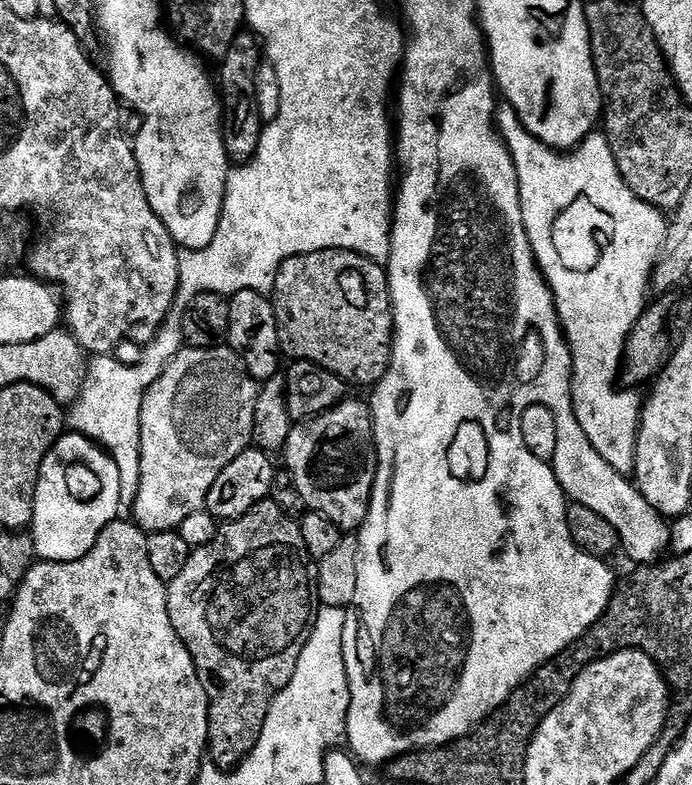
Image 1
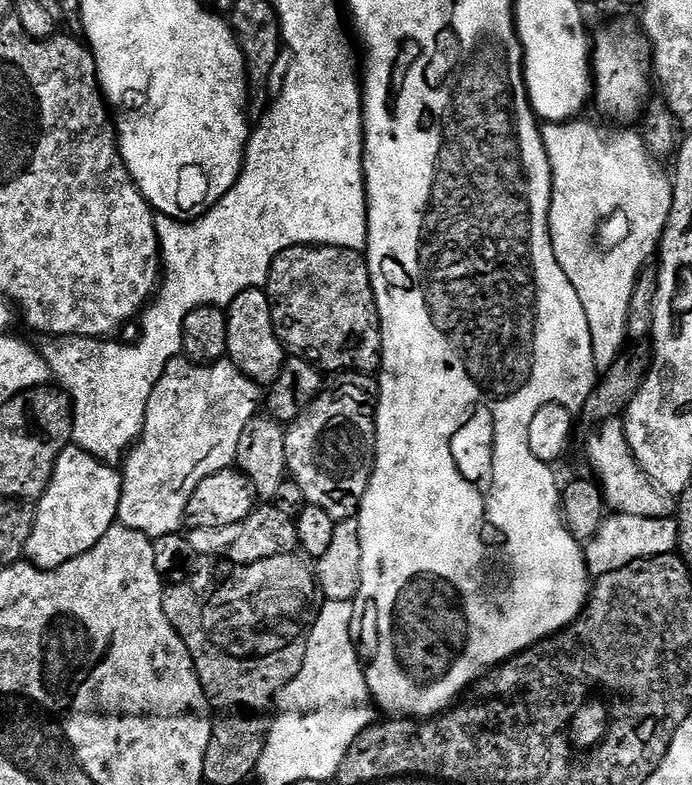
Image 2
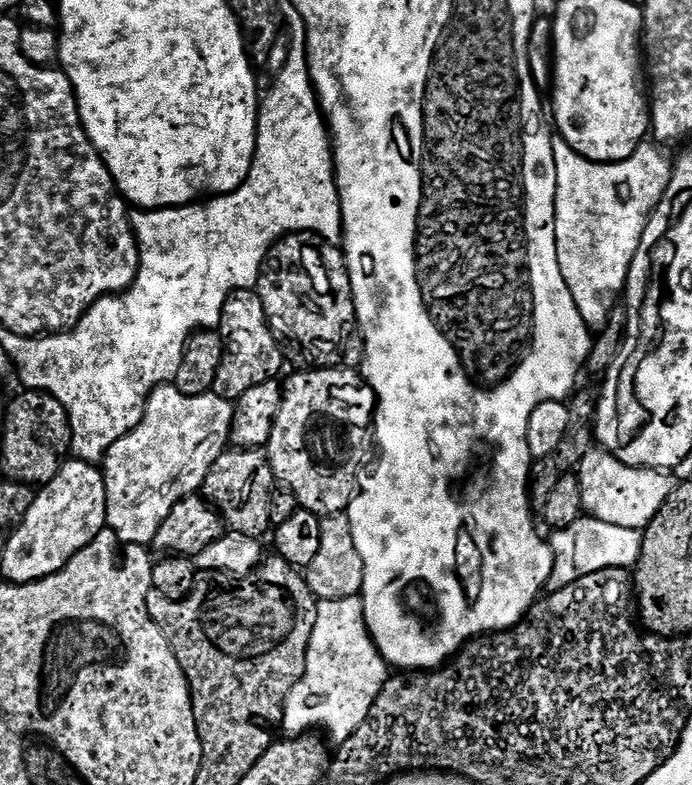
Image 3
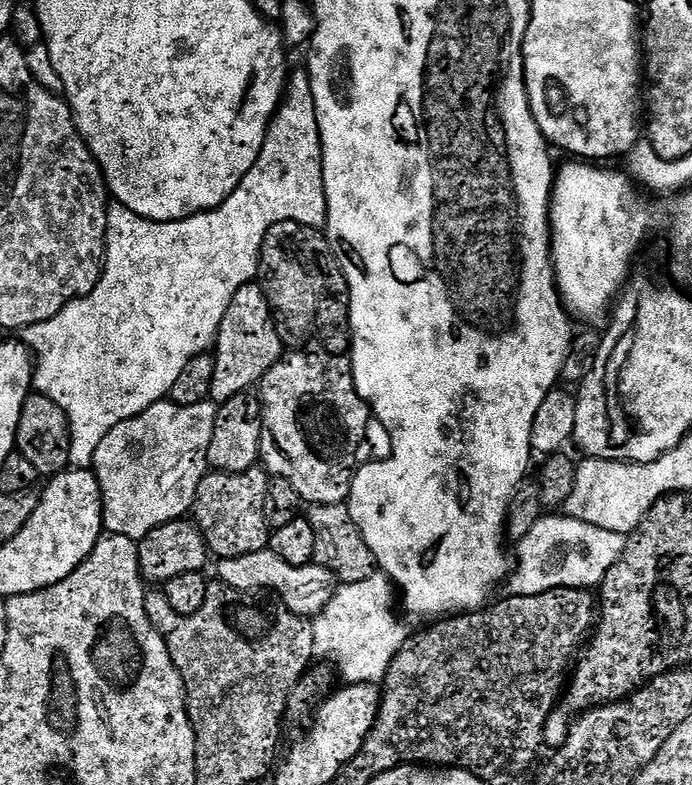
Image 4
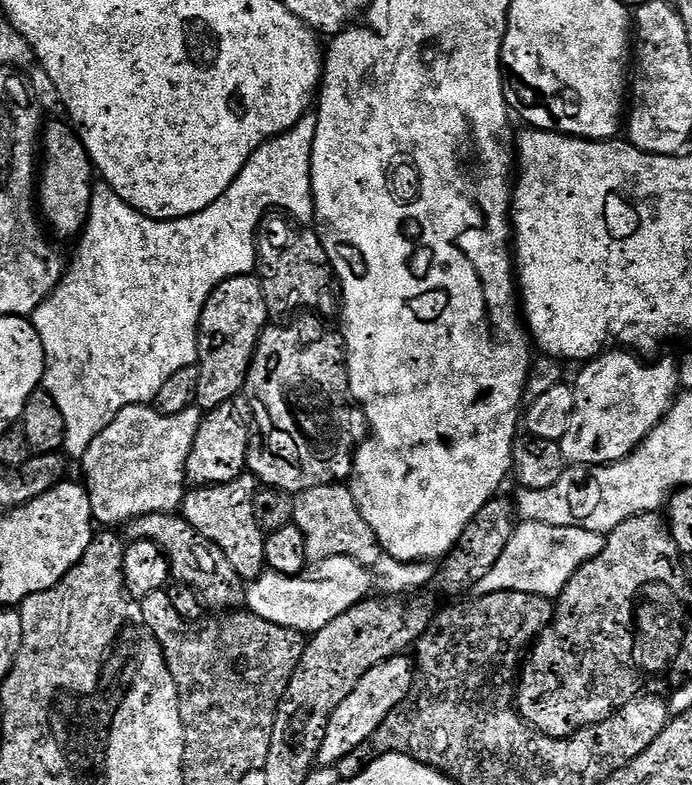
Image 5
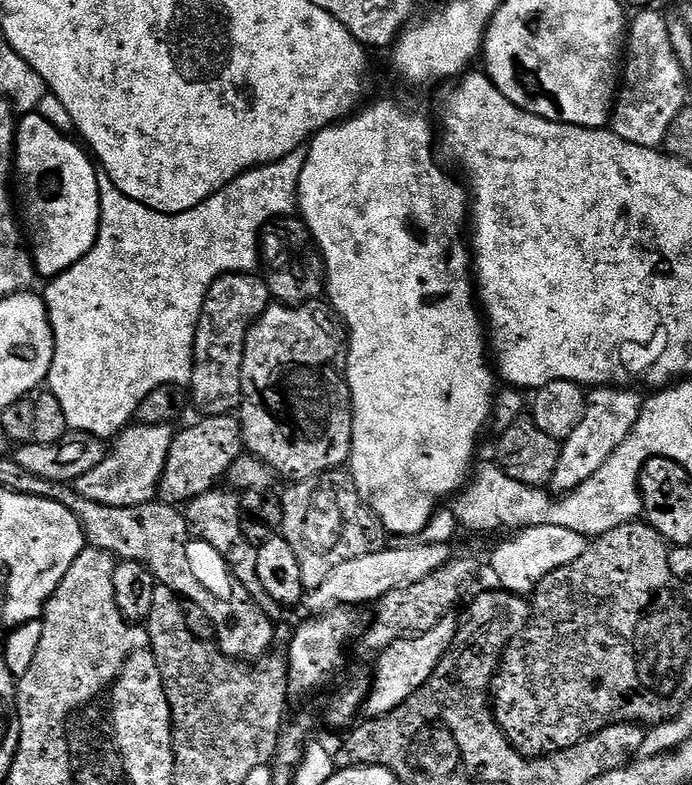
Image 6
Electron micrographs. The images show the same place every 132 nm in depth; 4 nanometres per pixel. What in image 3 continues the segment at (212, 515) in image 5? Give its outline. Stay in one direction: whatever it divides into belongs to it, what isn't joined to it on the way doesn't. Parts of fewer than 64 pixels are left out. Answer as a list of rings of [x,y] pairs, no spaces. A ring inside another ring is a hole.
[[[236,448],[226,450],[210,466],[210,474],[206,474],[202,495],[213,508],[217,509],[225,525],[238,534],[263,537],[263,532],[273,527],[270,522],[270,498],[272,489],[277,483],[276,473],[272,471],[272,461],[269,460],[267,451],[259,448]]]

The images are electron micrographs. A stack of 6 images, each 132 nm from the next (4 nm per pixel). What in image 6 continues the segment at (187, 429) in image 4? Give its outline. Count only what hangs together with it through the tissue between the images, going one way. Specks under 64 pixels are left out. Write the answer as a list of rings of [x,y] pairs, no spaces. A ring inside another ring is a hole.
[[[137,423],[123,429],[120,435],[115,437],[104,461],[94,466],[94,470],[82,474],[82,478],[75,480],[76,491],[85,500],[104,504],[107,508],[139,508],[153,503],[160,486],[160,475],[170,454],[173,435],[174,428],[170,424],[150,426]]]

